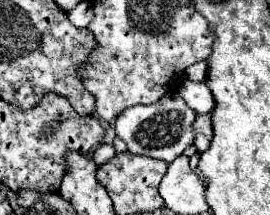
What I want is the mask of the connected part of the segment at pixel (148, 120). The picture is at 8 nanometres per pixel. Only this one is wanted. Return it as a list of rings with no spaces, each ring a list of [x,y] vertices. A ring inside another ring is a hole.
[[[173,93],[163,97],[163,101],[157,101],[155,105],[137,105],[125,109],[125,113],[121,113],[115,123],[115,129],[117,137],[121,137],[127,143],[127,149],[131,153],[171,163],[177,155],[185,151],[187,145],[193,143],[193,121],[195,111],[185,101],[181,101],[177,93]]]

